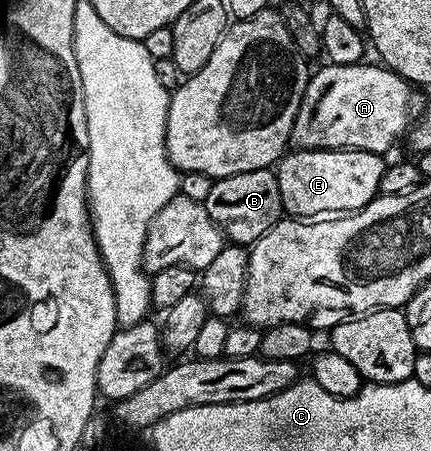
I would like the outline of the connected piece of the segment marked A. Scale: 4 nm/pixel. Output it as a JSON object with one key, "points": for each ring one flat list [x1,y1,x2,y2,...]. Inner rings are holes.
{"points":[[360,62,357,64,332,64,324,63,324,68,319,68,310,73,307,85,305,86,305,94,301,98,301,106,297,110,297,118,291,127,290,147,295,150,337,150,338,148,356,148,357,150,365,150,366,152,377,152,387,154,387,151,394,146,395,143,404,139,405,133,410,129,413,123,413,115,411,116,411,91,412,85,396,72,384,66,382,63,367,64,368,62]]}

